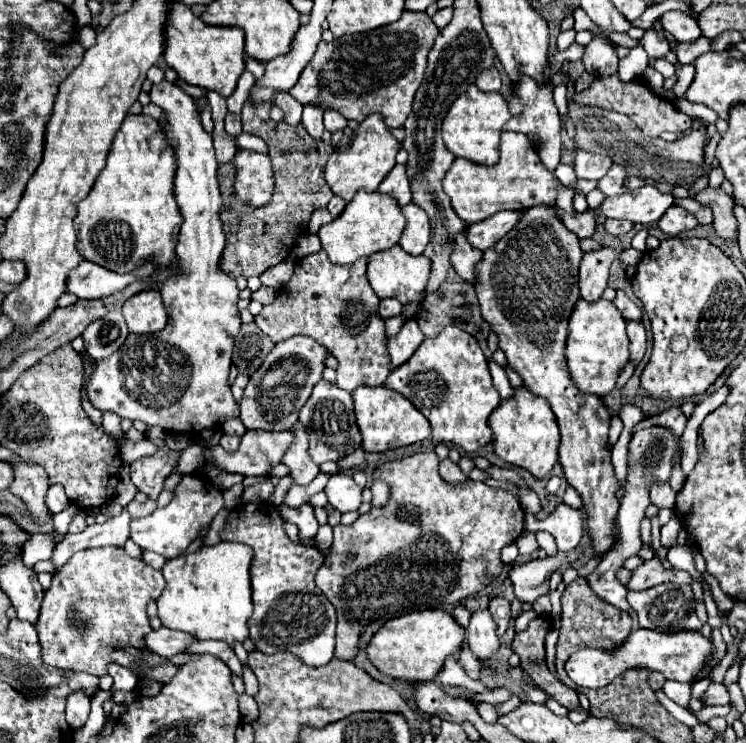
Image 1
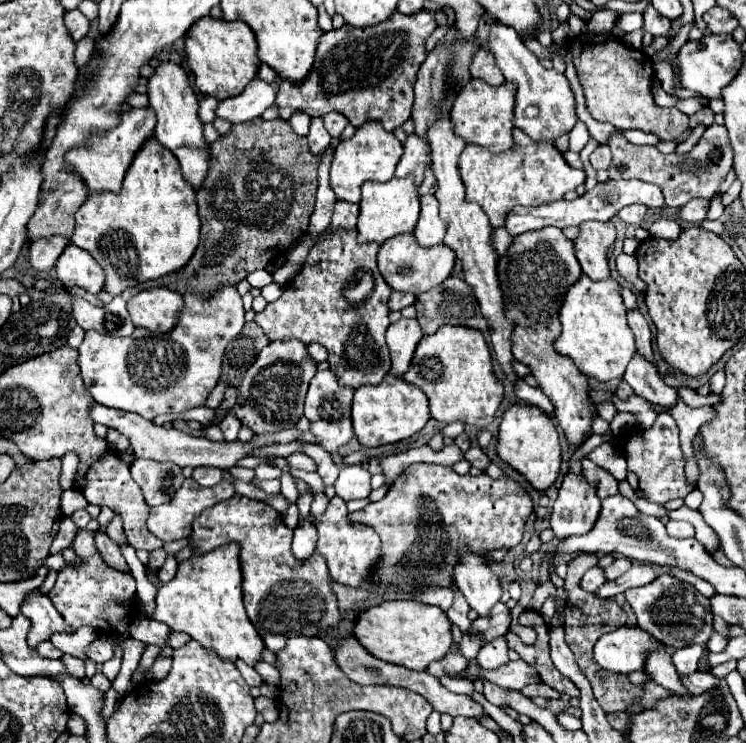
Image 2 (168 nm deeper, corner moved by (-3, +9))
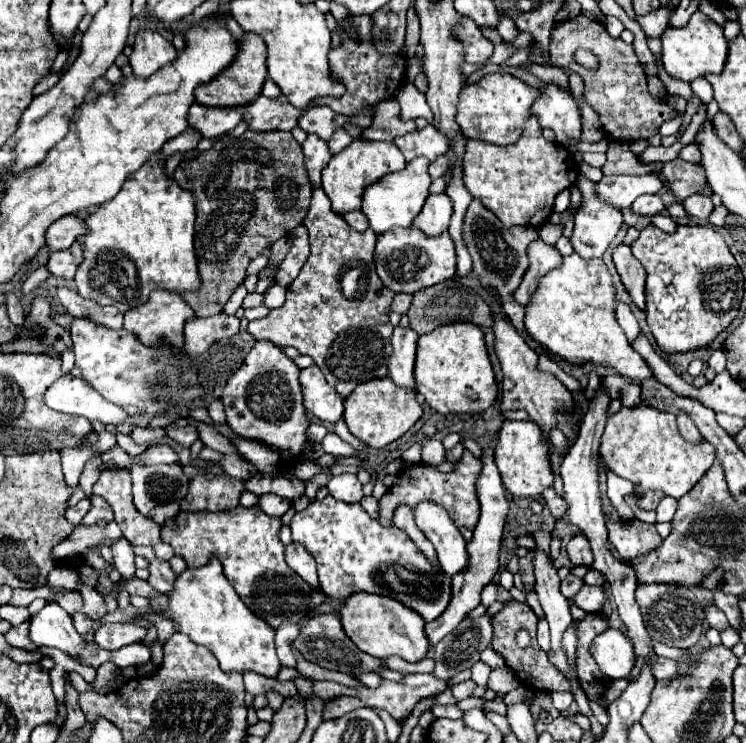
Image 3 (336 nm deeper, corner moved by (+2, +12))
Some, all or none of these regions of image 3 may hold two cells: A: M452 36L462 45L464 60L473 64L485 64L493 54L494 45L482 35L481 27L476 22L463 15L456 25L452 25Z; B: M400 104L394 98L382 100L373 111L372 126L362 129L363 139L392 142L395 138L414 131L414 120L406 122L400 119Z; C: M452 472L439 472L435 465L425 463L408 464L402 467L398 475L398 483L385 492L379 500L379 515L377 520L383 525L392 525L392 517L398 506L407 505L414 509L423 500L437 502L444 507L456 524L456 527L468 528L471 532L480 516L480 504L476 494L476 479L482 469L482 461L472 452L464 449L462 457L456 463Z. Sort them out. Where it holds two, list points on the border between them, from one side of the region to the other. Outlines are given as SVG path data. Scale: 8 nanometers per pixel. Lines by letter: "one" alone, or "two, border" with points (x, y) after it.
A: one
B: one
C: one

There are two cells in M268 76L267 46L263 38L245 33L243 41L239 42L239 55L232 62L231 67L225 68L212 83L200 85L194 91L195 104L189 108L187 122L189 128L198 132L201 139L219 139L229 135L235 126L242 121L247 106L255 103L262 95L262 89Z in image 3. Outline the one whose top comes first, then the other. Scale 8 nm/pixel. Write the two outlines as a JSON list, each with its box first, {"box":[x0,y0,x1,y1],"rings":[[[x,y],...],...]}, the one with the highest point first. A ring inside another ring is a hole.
[{"box":[194,33,268,110],"rings":[[[245,33],[243,41],[239,42],[239,55],[232,62],[231,67],[225,68],[212,83],[200,85],[194,91],[195,103],[201,107],[217,108],[217,110],[236,110],[255,103],[262,95],[262,89],[268,76],[267,46],[263,38]]]},{"box":[187,103,247,139],"rings":[[[195,103],[189,108],[187,122],[189,128],[198,132],[201,139],[219,139],[229,135],[235,126],[242,121],[242,116],[247,107],[236,110],[217,110],[217,108],[201,107]]]}]

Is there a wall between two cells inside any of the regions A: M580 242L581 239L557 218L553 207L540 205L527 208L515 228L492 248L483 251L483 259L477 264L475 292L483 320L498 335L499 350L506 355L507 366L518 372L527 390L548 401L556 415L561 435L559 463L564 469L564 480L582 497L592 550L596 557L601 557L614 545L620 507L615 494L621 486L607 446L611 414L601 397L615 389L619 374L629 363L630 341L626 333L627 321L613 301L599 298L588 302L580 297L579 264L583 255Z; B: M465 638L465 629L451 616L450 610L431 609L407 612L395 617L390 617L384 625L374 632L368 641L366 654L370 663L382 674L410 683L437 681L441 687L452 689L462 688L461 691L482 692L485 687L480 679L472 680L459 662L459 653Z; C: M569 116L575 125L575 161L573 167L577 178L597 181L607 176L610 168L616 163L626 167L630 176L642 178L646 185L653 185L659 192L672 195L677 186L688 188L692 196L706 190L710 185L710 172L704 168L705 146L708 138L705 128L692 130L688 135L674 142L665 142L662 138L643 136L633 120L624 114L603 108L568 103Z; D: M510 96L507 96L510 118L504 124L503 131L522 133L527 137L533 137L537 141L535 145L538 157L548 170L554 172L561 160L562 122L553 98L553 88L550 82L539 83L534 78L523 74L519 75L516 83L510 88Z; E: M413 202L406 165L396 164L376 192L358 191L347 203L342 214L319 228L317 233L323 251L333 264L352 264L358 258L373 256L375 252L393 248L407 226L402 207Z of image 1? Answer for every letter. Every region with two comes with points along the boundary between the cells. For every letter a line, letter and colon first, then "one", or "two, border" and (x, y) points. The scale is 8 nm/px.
A: two, border (580, 297), (567, 319), (564, 354), (570, 378), (575, 385), (582, 391), (600, 397)
B: two, border (458, 653), (451, 654), (444, 661), (440, 670), (435, 675), (435, 680)
C: two, border (576, 148), (603, 153), (615, 162)
D: one
E: two, border (377, 190), (379, 193), (392, 195), (401, 207)

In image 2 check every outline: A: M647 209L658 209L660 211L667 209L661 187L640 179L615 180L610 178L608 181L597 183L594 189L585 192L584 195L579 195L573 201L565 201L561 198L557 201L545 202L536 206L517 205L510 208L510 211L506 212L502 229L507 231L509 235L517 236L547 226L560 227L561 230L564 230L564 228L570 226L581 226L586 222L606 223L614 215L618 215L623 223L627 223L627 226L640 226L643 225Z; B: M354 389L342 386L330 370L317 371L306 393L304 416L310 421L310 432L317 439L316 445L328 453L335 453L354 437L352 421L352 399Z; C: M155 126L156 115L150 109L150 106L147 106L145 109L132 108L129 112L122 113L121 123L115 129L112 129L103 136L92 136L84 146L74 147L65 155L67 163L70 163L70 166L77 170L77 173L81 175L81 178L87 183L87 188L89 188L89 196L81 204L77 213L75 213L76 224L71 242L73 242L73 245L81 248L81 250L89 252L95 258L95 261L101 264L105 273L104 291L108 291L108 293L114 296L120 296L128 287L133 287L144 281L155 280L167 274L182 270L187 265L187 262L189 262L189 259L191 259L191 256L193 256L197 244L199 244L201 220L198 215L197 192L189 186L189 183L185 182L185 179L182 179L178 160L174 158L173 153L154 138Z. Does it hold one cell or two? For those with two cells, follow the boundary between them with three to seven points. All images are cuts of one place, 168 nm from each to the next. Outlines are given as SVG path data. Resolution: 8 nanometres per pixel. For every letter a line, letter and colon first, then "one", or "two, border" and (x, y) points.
A: two, border (648, 208), (642, 203), (632, 203), (625, 206), (618, 214)
B: one
C: two, border (153, 138), (147, 138), (134, 153), (117, 191), (100, 190), (89, 194)

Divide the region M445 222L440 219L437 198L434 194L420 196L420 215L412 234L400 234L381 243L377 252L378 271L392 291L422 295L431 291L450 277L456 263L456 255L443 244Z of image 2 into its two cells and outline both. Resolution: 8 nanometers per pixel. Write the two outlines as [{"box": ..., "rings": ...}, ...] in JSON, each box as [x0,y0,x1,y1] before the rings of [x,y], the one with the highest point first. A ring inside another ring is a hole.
[{"box":[412,194,445,247],"rings":[[[434,194],[420,196],[420,215],[412,235],[421,247],[443,244],[445,222],[440,219],[437,198]]]},{"box":[376,234,456,295],"rings":[[[400,234],[381,243],[376,257],[378,271],[392,291],[422,295],[431,291],[450,277],[456,263],[456,255],[445,244],[421,247],[412,234]]]}]

